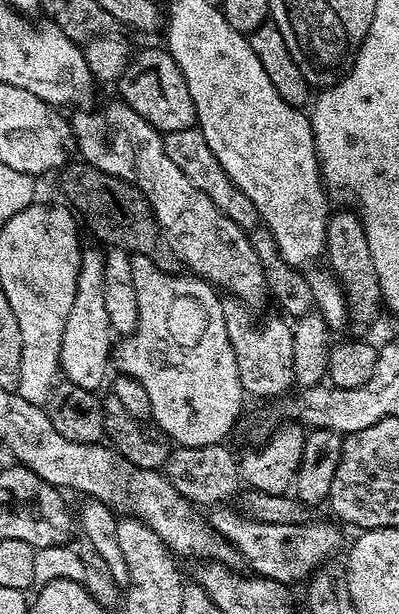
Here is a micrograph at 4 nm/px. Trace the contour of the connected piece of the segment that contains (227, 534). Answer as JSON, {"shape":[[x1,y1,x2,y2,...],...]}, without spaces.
{"shape":[[217,507,208,515,207,521,213,527,213,532,218,537,224,539,234,550,241,552,241,557,250,565,252,572,259,577,270,577,276,581,294,583,293,581,304,582,312,577,313,573,321,566,325,565,341,549,341,533,336,529,336,524,328,525,322,519,307,522,305,525,276,525,275,523,263,523,262,521,252,521,246,517,244,512,232,513,229,507]]}

